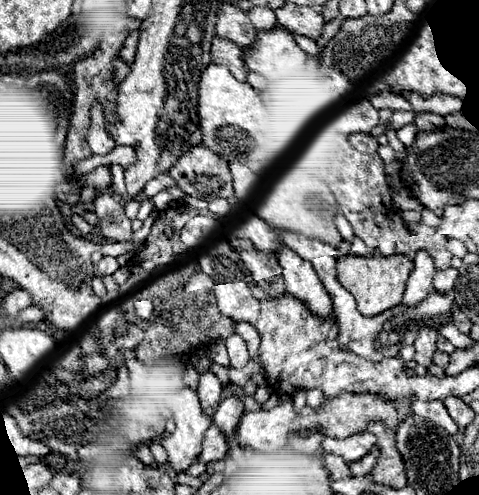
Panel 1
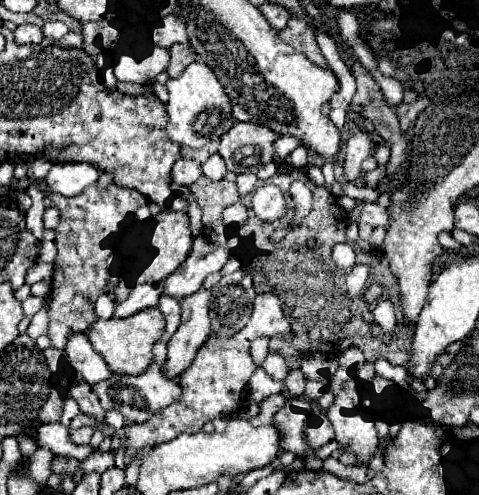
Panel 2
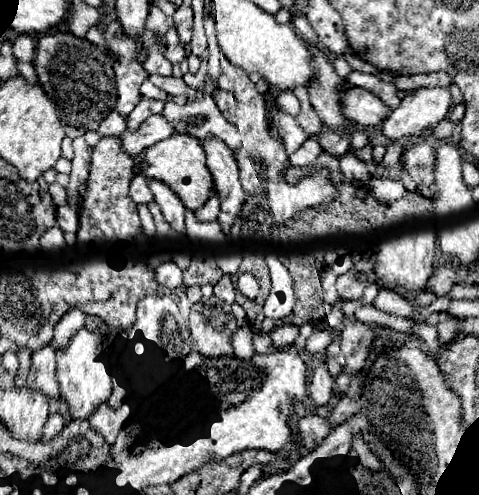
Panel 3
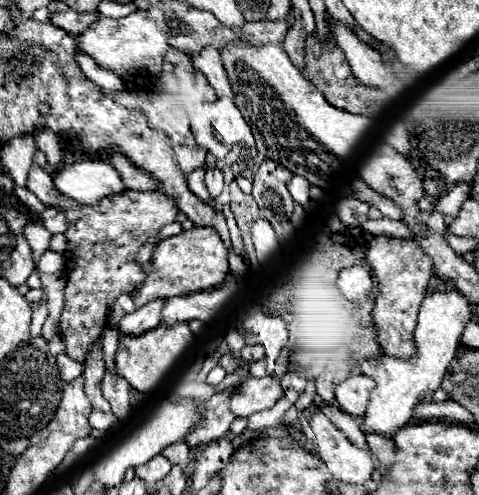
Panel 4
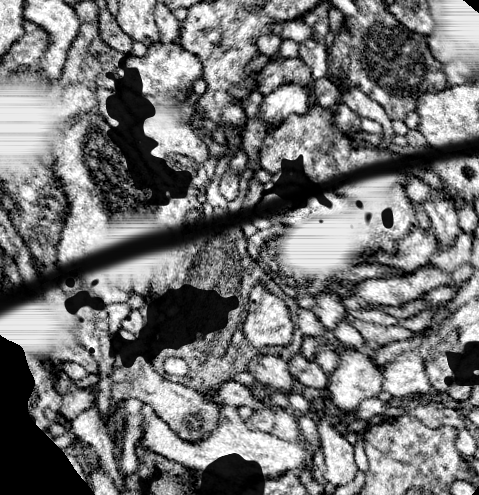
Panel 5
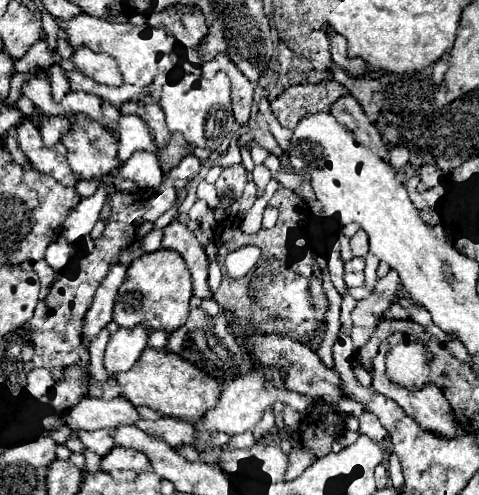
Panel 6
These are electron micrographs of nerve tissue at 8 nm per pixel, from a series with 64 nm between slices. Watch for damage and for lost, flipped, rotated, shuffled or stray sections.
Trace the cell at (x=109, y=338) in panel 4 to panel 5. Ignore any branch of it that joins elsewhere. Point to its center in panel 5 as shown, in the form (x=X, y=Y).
(x=416, y=188)

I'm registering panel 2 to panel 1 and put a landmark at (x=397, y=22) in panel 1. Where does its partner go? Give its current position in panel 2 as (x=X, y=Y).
(x=17, y=54)

